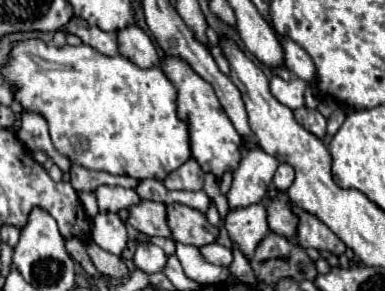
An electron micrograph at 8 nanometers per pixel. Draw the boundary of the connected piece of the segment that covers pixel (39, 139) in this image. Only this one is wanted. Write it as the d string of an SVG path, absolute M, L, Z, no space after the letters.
M23 112L23 118L21 118L23 126L19 130L19 140L29 148L29 150L37 150L41 148L63 172L69 170L69 160L59 154L53 144L51 144L51 138L49 138L49 126L47 126L47 120L37 114L37 112Z

